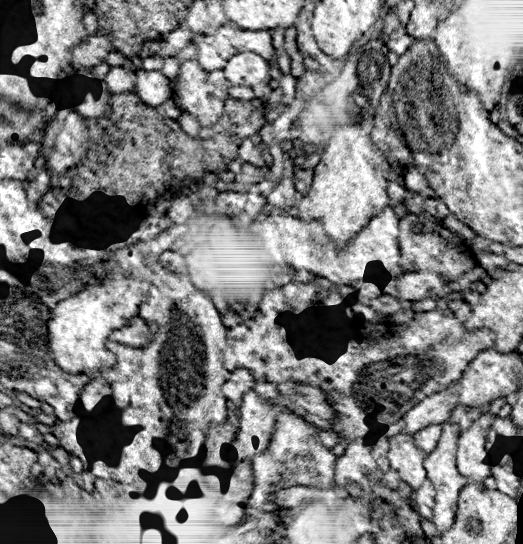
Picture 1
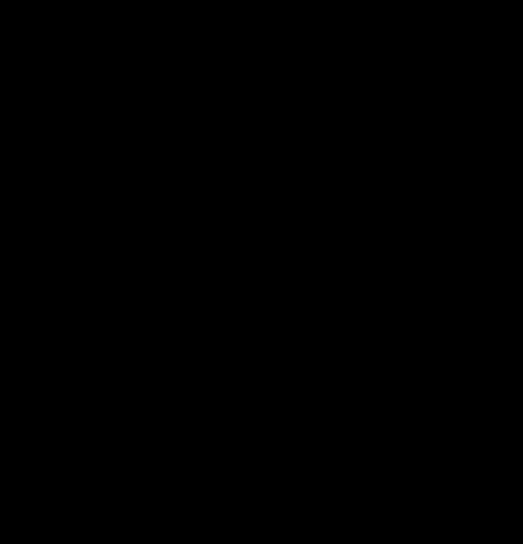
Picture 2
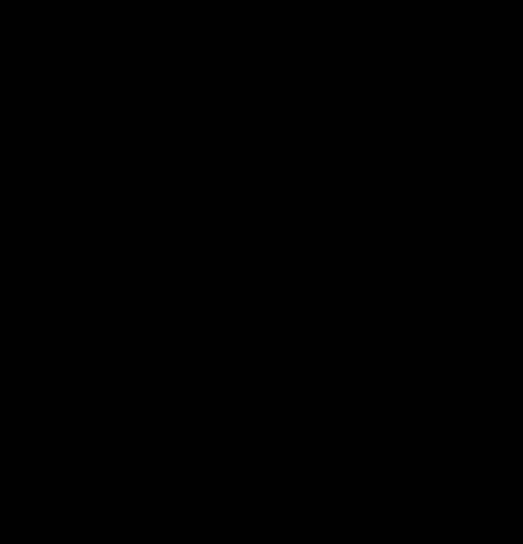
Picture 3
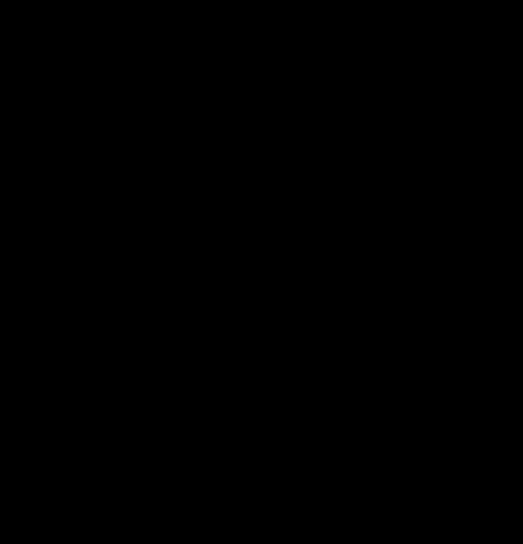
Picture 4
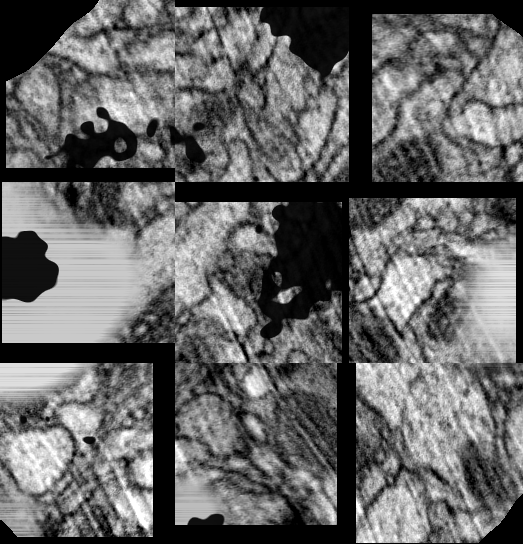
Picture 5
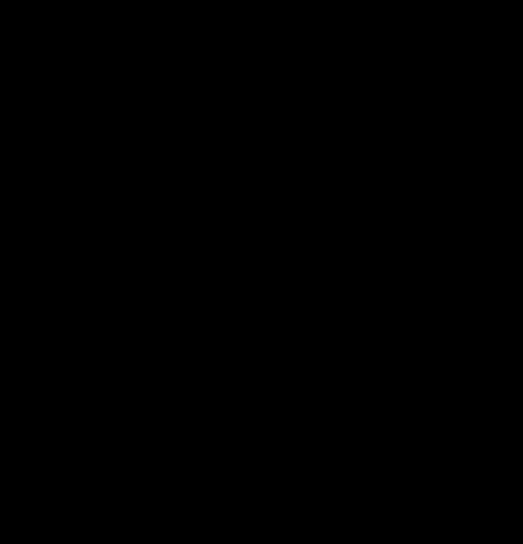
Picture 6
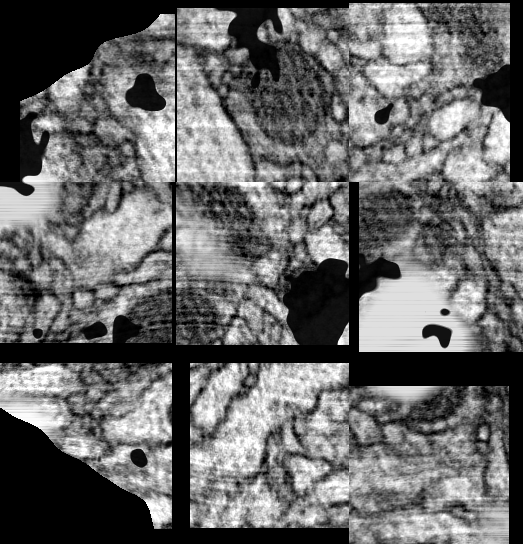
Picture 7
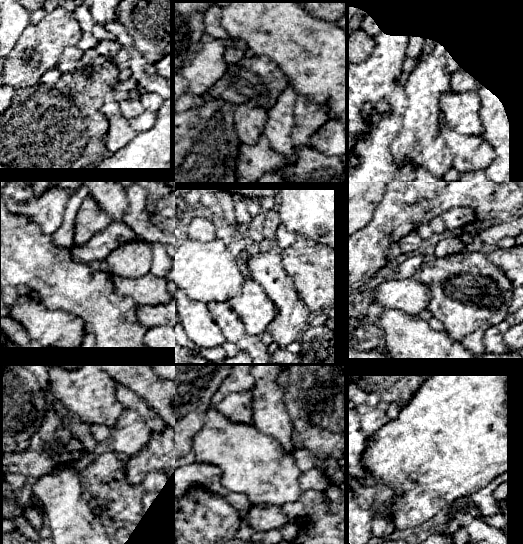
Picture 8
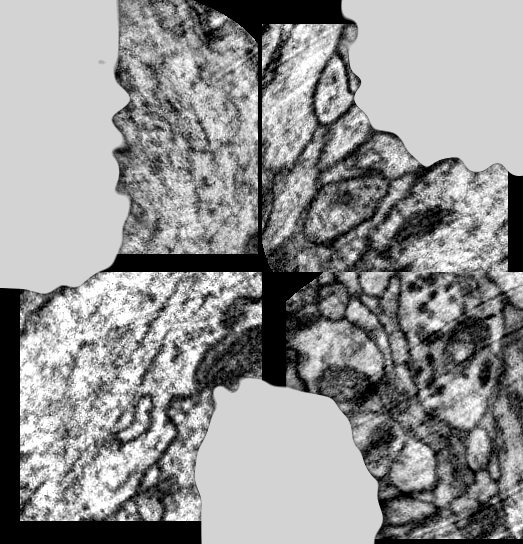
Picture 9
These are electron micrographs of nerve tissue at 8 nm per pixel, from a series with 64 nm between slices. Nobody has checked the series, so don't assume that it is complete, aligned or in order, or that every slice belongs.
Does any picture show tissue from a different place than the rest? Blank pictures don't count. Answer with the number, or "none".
9

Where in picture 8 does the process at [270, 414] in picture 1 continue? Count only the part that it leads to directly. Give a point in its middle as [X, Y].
[54, 328]

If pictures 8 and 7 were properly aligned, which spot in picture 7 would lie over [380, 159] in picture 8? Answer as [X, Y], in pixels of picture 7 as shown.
[365, 481]

